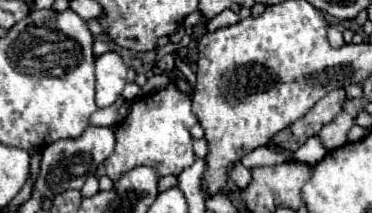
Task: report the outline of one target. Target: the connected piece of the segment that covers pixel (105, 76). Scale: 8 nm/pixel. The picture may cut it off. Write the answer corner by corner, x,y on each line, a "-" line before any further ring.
107,52
95,58
95,102
99,108
111,106
123,92
127,66
117,52

